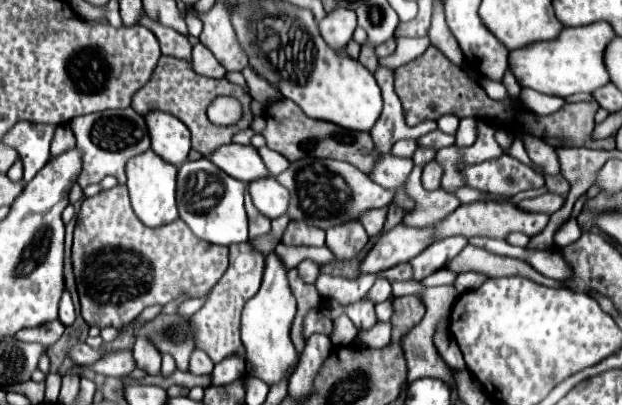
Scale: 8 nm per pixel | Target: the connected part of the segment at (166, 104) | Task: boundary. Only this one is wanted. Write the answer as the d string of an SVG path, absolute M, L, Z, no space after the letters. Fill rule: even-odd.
M161 57L157 67L155 67L155 73L151 75L151 79L147 81L147 85L143 85L133 101L131 101L131 107L143 115L147 111L153 111L153 109L159 109L159 111L165 111L165 113L171 113L175 115L179 121L183 121L187 125L187 129L191 131L191 145L201 153L201 155L207 155L211 151L215 151L217 147L221 145L227 145L231 143L231 137L243 129L249 129L251 121L253 121L253 115L251 115L251 97L249 93L245 93L243 87L239 85L233 85L229 83L227 79L209 79L209 77L201 77L193 71L191 65L187 65L185 61L179 61L175 57ZM219 95L231 95L231 97L237 97L245 109L245 115L239 123L235 125L229 125L229 127L217 127L217 125L211 125L209 119L207 119L207 107L209 103L219 97Z

